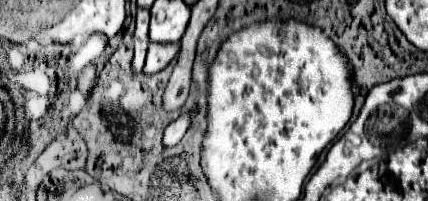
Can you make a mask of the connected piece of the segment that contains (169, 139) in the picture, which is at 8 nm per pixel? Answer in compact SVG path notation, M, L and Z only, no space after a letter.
M183 114L181 118L177 118L175 122L171 122L165 132L163 132L163 148L169 148L169 146L175 146L183 134L187 132L189 128L189 122L191 122L191 114Z

